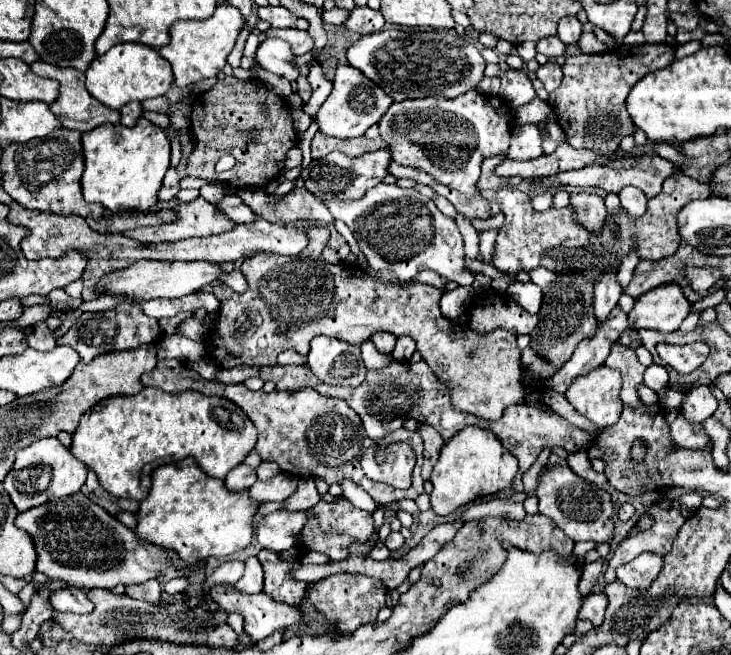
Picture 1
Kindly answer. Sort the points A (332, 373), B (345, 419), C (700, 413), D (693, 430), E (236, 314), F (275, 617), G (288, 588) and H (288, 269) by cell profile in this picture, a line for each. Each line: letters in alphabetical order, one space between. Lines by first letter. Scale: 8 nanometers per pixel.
A
B
C
D
E H
F
G

